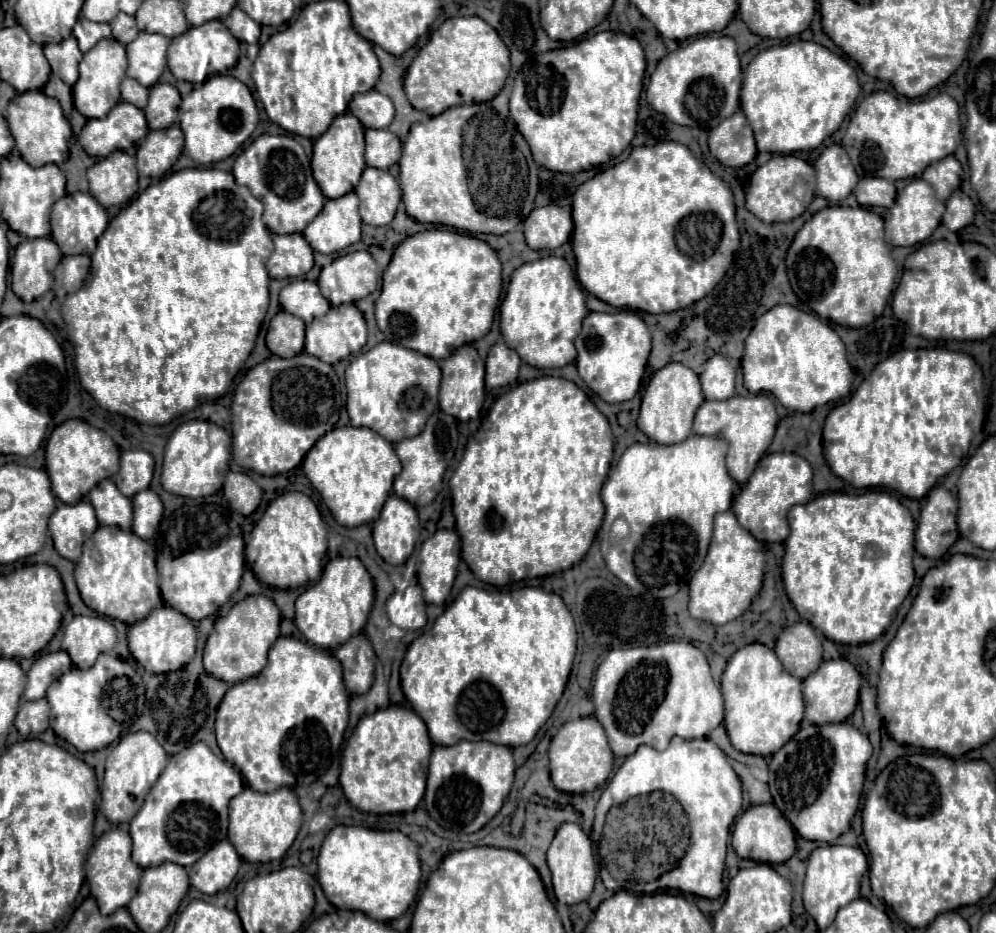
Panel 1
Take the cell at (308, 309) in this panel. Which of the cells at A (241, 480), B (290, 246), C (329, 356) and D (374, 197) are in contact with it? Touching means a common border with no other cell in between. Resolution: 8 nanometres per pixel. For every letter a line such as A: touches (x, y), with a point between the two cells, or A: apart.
A: apart
B: touches (297, 279)
C: touches (320, 316)
D: apart

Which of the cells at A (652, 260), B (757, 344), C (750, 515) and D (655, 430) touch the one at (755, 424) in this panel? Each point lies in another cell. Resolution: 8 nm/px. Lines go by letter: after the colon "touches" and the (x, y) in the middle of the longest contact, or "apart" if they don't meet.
A: apart
B: touches (766, 393)
C: touches (753, 470)
D: touches (696, 410)

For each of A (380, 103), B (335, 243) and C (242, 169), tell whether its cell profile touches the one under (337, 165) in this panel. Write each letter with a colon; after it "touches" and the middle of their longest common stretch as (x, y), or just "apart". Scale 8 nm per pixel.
A: touches (357, 118)
B: touches (340, 196)
C: touches (316, 180)

